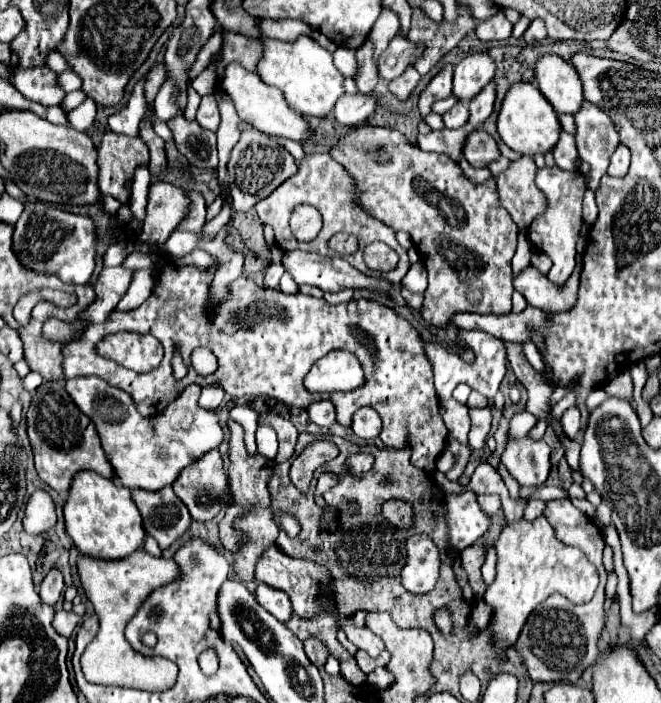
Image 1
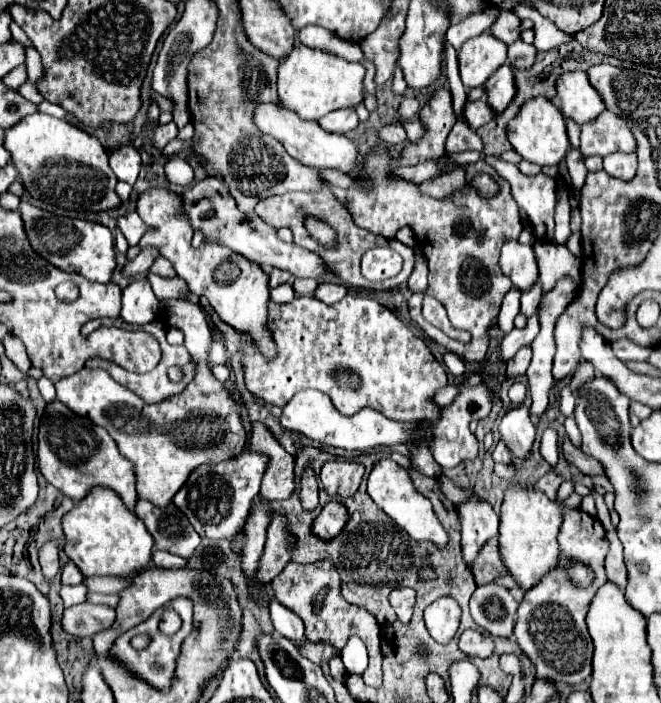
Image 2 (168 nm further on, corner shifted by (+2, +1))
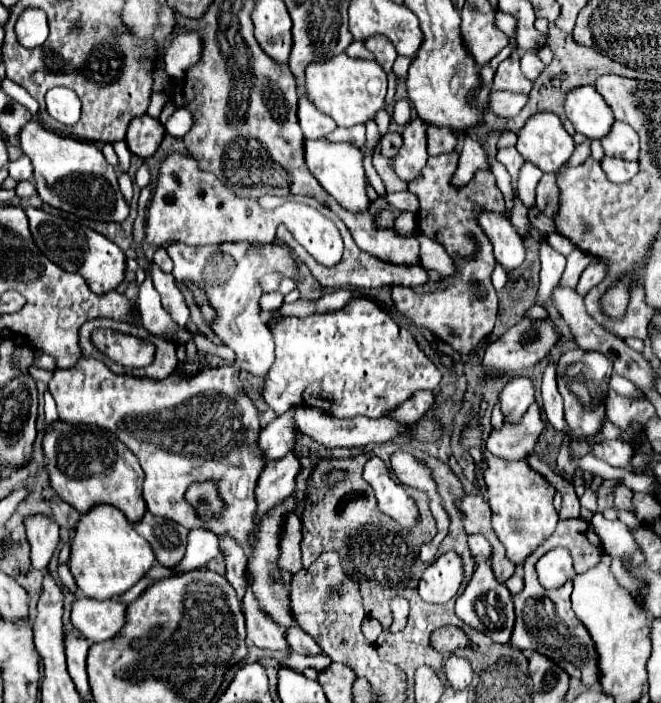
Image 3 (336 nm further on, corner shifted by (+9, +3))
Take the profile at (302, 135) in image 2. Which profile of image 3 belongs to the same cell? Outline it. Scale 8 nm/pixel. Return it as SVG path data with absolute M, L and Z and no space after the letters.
M306 140L306 164L312 172L312 176L326 188L330 196L336 198L336 202L346 208L348 212L364 212L370 208L370 200L366 194L366 176L362 158L364 154L358 148L352 148L352 144L334 144L328 140Z

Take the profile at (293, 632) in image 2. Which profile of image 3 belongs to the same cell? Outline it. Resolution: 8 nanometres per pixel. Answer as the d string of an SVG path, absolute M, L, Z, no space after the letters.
M292 626L286 630L286 640L290 644L290 650L292 652L298 652L298 654L304 654L304 656L318 656L322 654L320 646L314 642L314 638L310 638L302 628L298 626Z

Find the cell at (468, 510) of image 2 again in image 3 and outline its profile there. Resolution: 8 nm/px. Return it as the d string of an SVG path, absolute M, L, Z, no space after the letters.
M470 536L468 542L470 542L472 556L476 560L476 570L474 570L472 580L468 582L464 594L458 596L458 600L456 600L456 616L460 616L472 628L476 628L476 630L484 632L486 636L490 636L494 642L508 644L510 636L512 636L512 628L514 628L512 596L510 596L506 584L498 582L494 572L492 572L492 564L490 564L492 546L490 546L490 542L484 536Z

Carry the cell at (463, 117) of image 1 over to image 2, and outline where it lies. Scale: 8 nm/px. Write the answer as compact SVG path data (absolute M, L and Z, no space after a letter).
M483 98L481 100L475 100L475 102L467 102L465 108L463 108L463 120L473 130L477 130L479 126L487 124L489 118L493 118L493 110L489 108L489 104Z

